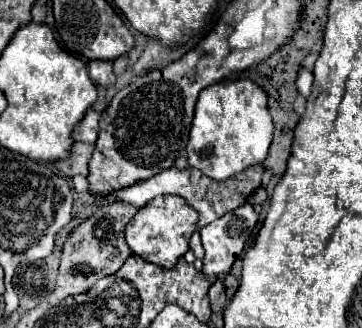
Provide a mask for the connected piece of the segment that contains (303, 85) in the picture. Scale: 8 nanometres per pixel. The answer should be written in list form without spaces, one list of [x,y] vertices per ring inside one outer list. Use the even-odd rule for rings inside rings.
[[[302,67],[298,71],[298,77],[296,77],[296,91],[302,97],[308,97],[310,95],[310,89],[312,89],[312,81],[314,81],[314,75],[306,67]]]

